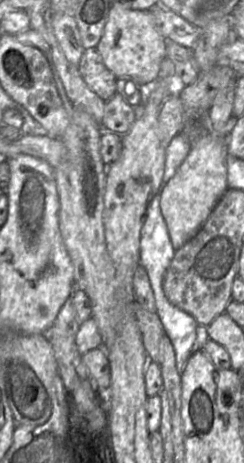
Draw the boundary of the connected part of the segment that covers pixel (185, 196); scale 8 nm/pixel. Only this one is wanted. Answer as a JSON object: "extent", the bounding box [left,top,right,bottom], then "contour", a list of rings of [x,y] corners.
{"extent":[160,131,228,251],"contour":[[[211,131],[191,146],[187,157],[164,187],[160,209],[175,251],[197,234],[228,189],[227,154],[227,136],[216,135]]]}

